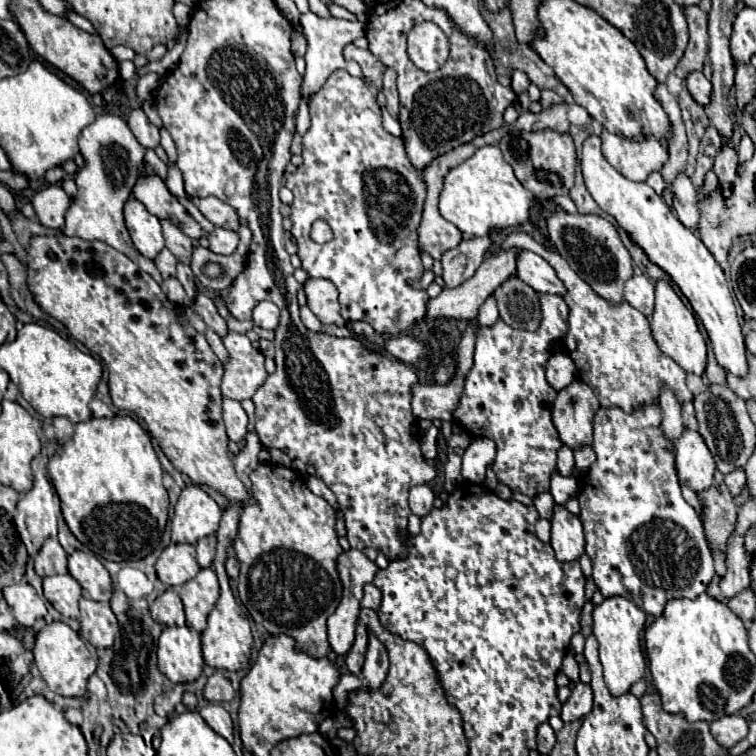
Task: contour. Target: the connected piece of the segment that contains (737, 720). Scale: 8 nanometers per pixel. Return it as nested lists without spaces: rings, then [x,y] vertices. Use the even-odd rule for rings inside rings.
[[[732,714],[732,716],[724,716],[720,720],[714,720],[710,724],[710,732],[714,736],[714,740],[722,746],[722,748],[732,748],[736,746],[740,740],[746,738],[748,734],[748,722],[738,716],[738,714]]]

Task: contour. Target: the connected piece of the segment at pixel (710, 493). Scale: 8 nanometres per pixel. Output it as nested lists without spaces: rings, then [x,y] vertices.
[[[712,486],[706,492],[698,494],[704,502],[704,516],[702,524],[708,536],[710,548],[726,548],[726,538],[734,530],[734,520],[736,520],[736,510],[742,500],[746,500],[746,490],[742,492],[740,498],[732,498],[728,488],[722,486]]]

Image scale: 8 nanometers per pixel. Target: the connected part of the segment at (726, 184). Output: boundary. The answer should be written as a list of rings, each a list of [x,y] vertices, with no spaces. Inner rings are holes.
[[[724,144],[714,160],[714,172],[718,176],[720,186],[724,188],[724,196],[730,196],[730,184],[736,178],[738,168],[738,150],[730,144]]]

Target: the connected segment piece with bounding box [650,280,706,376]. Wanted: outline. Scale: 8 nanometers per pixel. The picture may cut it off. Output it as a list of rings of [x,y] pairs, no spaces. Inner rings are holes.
[[[656,282],[656,308],[652,314],[652,336],[658,342],[660,350],[670,356],[680,368],[684,368],[684,372],[702,376],[706,370],[706,342],[698,330],[696,318],[692,314],[692,310],[688,310],[684,306],[684,302],[680,300],[680,296],[674,292],[674,288],[668,282]]]

